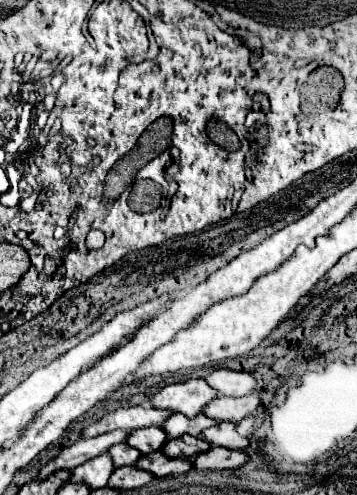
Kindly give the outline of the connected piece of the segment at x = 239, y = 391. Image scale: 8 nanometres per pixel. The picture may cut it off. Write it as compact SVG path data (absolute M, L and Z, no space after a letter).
M226 368L212 370L206 382L224 396L246 396L256 388L256 378L248 372L234 372Z

